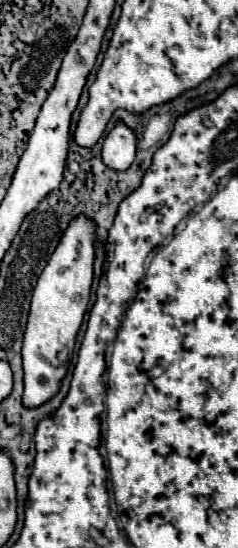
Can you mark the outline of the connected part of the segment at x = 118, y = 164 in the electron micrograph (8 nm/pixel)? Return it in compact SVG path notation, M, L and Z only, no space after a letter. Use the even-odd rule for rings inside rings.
M122 120L108 132L102 144L102 160L106 166L114 170L126 170L136 158L138 138L132 128L128 128Z

